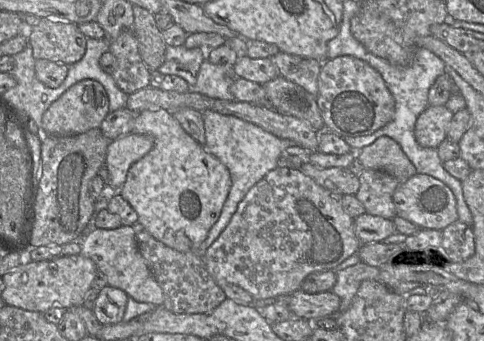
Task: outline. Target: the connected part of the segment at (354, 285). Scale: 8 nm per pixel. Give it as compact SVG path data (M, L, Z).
M362 262L336 272L337 280L332 292L340 298L338 313L342 314L350 307L363 281L380 281L379 273L379 267L373 267Z

